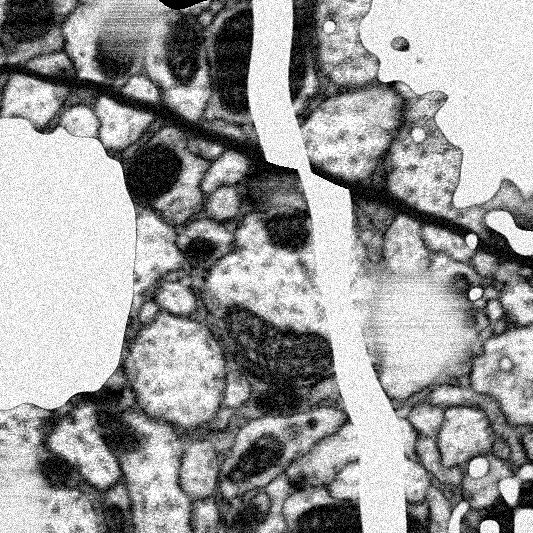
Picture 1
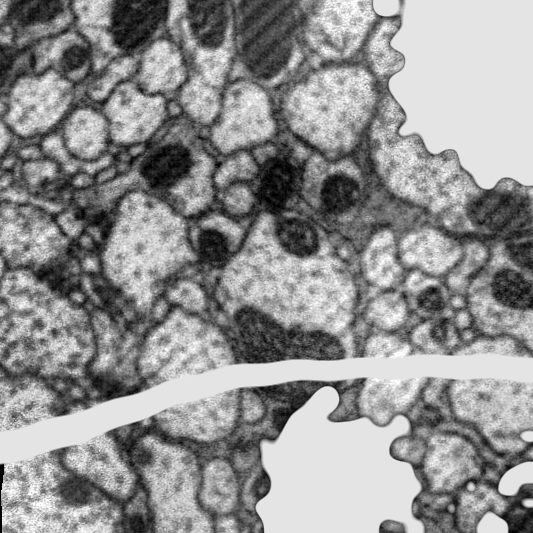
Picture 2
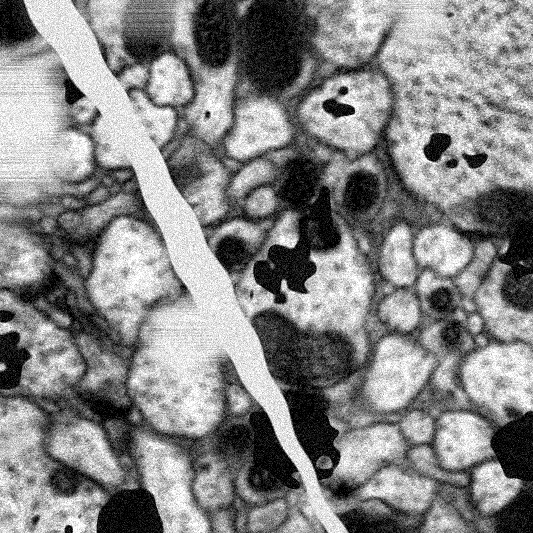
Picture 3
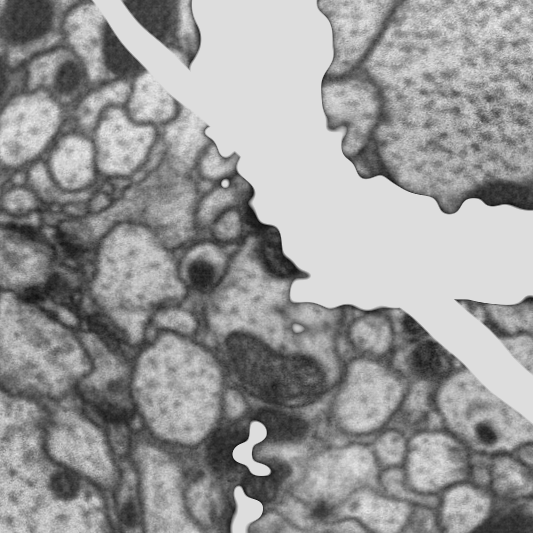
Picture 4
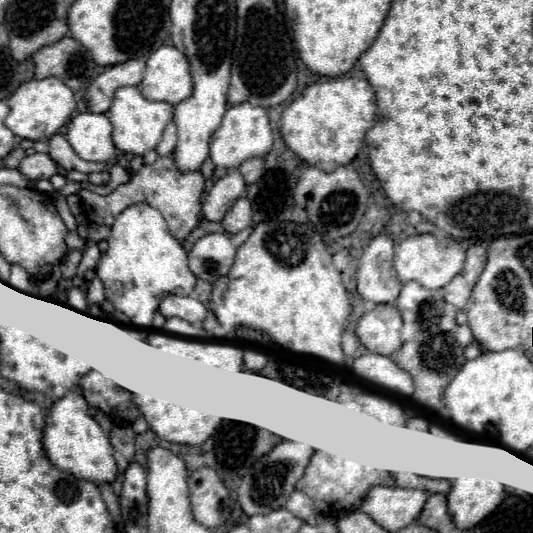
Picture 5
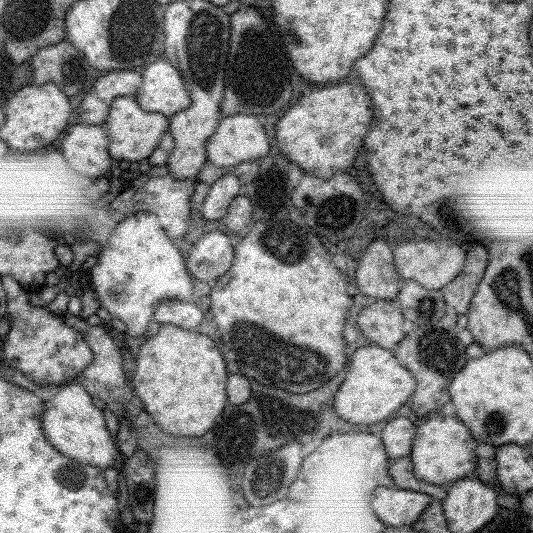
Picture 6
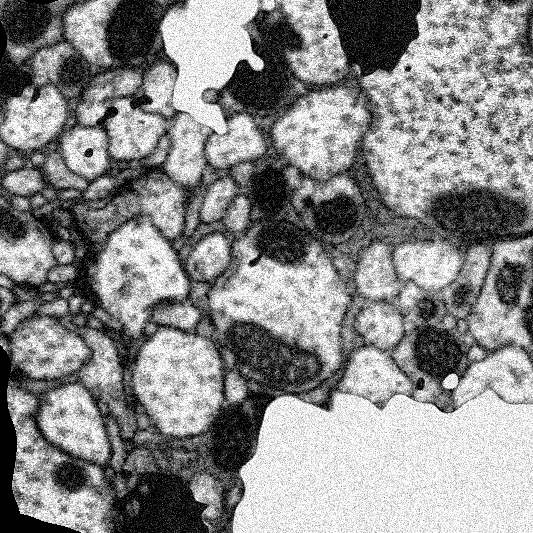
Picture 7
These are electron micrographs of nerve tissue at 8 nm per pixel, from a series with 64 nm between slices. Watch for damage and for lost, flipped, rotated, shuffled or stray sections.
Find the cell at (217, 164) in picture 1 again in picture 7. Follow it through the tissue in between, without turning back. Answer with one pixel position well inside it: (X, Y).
(219, 197)

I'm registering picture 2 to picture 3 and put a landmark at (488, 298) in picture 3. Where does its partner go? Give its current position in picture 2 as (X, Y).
(478, 295)

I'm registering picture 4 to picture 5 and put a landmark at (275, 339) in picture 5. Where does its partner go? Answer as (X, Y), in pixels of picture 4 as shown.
(266, 345)

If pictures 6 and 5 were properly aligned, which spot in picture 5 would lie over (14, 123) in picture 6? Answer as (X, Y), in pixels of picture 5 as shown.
(17, 114)

